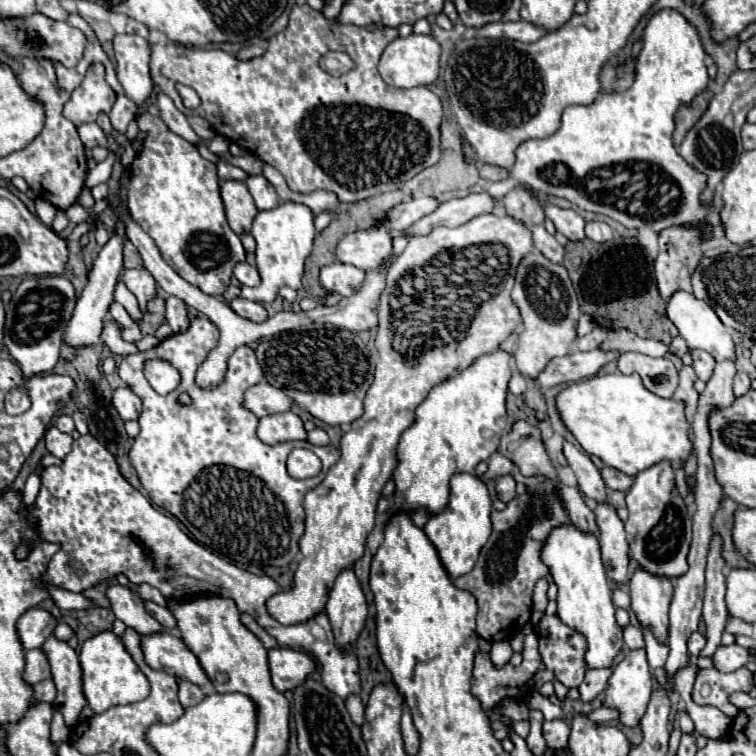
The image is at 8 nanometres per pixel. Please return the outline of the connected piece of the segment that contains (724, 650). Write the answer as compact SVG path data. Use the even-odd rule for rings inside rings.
M729 644L729 646L719 646L715 650L715 654L711 656L713 660L713 666L719 670L719 672L733 672L741 666L747 664L749 660L749 650L747 648L741 648L739 644Z

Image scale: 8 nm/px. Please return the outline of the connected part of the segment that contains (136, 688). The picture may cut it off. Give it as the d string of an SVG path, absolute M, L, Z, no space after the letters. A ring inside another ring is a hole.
M105 630L85 640L79 652L79 660L83 668L83 692L93 712L101 714L111 706L139 702L141 698L149 696L149 680L145 678L145 674L141 674L139 666L127 652L123 640L115 636L111 630Z

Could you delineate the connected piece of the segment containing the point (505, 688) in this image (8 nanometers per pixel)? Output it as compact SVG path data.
M527 623L521 628L523 634L523 662L519 668L513 666L503 666L501 670L497 670L491 662L489 662L489 654L477 654L475 656L475 664L477 664L477 674L473 674L473 694L481 700L481 706L485 710L491 710L495 704L499 704L503 698L517 698L521 700L527 694L527 680L537 672L539 664L541 664L541 656L537 652L537 634L533 632L531 623Z

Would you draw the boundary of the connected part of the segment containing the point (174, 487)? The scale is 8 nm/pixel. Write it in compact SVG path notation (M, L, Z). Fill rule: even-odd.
M195 316L187 330L161 340L155 348L147 352L137 352L123 358L123 362L119 364L119 376L143 400L143 412L139 414L141 432L137 434L135 444L129 450L129 460L135 466L139 480L143 488L147 490L149 498L153 498L153 502L159 508L171 512L179 522L183 522L185 528L193 534L193 538L199 544L207 546L217 556L227 558L229 562L237 566L259 566L259 568L287 566L297 556L299 552L297 542L305 530L303 498L311 488L315 488L325 478L327 470L339 460L339 450L333 444L315 446L307 440L269 446L257 438L259 418L243 406L245 404L243 394L247 388L263 382L265 372L257 362L255 350L249 346L241 346L233 352L233 356L229 358L229 370L227 370L225 382L221 386L213 390L201 390L195 384L195 372L197 372L197 366L207 356L207 352L213 350L213 346L217 346L217 340L219 340L217 326L207 316ZM159 356L163 360L169 360L181 372L179 388L175 388L167 396L159 396L143 376L143 362L149 358L159 358ZM179 392L189 392L191 404L181 404ZM295 446L309 448L321 458L323 468L319 476L307 478L307 480L295 480L287 474L285 460Z

